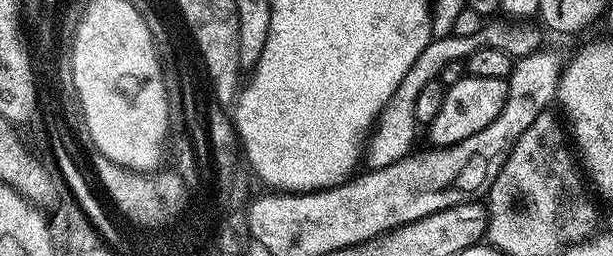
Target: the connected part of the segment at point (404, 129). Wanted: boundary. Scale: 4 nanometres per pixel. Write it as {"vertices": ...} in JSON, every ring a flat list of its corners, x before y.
{"vertices":[[527,19,499,20,488,20,481,27,481,31,477,31,477,35,436,37,427,44,425,51,421,51,421,55,417,55,417,59,413,59,413,67,409,67,409,71,405,71,405,79,401,79,401,83,397,83,397,91,393,91,391,98,383,105,383,109,379,112,379,119,373,126,373,132,365,147,367,169,389,167,389,163,397,163,416,148,415,129,420,128,419,120,415,118,417,95,425,88,425,83,439,80,442,68,447,63,452,63,454,60,463,61,468,53,477,51,481,45,498,47,500,51,505,51,516,59,528,57,542,46,539,45,542,43,543,37,539,34,540,26,538,24]]}

